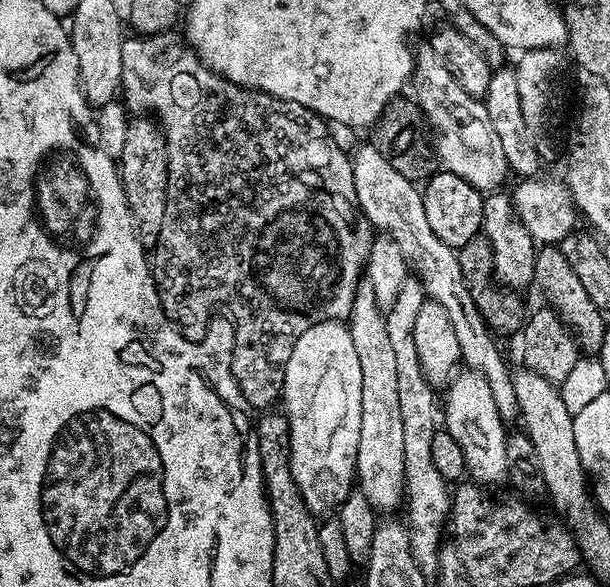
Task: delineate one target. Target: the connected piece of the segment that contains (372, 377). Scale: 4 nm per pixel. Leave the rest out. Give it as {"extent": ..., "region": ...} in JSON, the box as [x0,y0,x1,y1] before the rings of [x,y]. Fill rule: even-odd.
{"extent":[347,279,405,513],"region":[[[362,279],[357,283],[355,290],[355,302],[351,302],[351,310],[349,311],[349,319],[347,327],[351,334],[351,343],[355,345],[355,354],[359,358],[359,370],[363,381],[363,407],[361,419],[359,421],[359,454],[357,455],[357,474],[355,477],[356,483],[359,485],[359,490],[367,498],[367,502],[371,502],[374,510],[380,510],[382,513],[389,512],[398,503],[402,503],[405,495],[405,471],[403,470],[403,417],[399,411],[399,386],[397,384],[395,349],[391,346],[389,335],[387,335],[387,322],[385,321],[385,312],[379,306],[379,302],[375,302],[375,290],[371,290],[371,282]]]}

